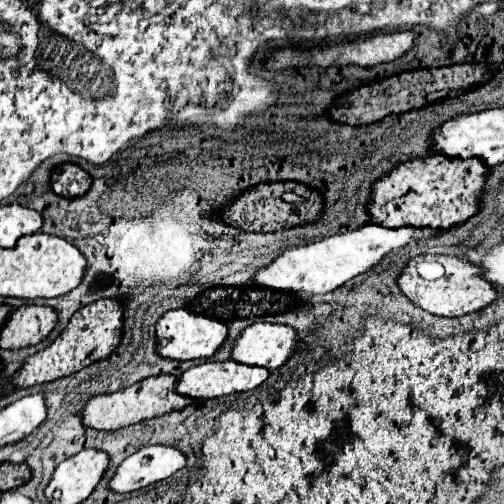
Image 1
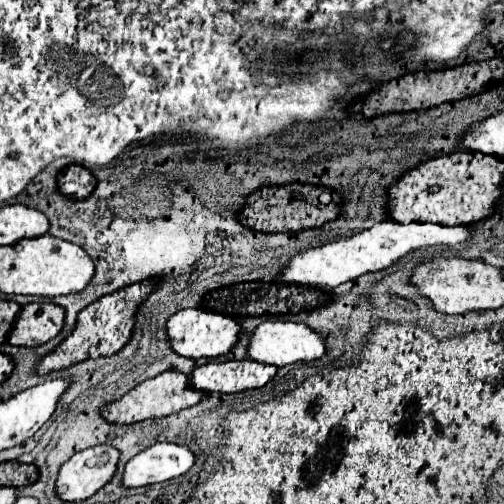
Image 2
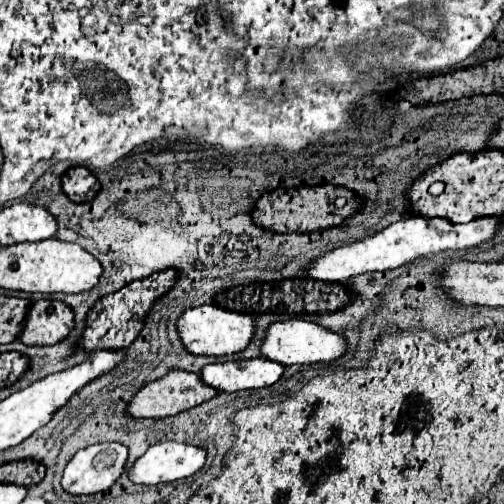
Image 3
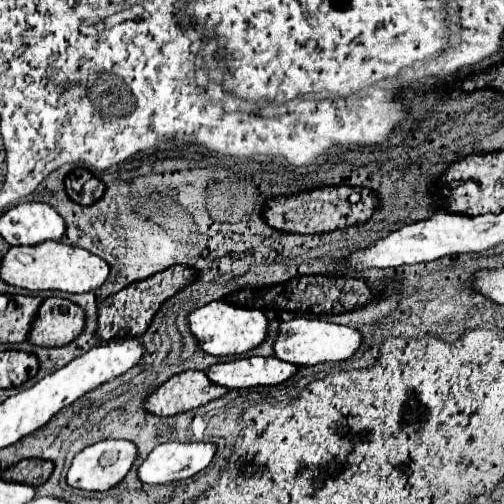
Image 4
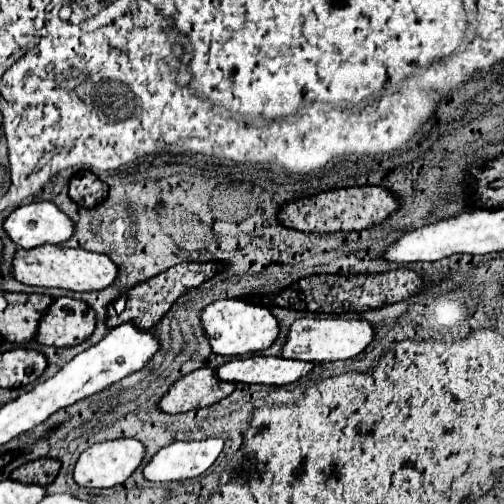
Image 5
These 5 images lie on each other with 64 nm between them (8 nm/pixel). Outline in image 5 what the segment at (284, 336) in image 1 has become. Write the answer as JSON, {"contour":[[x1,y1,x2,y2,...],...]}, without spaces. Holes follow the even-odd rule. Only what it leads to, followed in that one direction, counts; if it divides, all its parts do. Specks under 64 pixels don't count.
{"contour":[[300,318,290,324,282,344,282,358,304,362,330,362,346,360,360,354,374,338,374,328,366,320,340,320,340,318]]}

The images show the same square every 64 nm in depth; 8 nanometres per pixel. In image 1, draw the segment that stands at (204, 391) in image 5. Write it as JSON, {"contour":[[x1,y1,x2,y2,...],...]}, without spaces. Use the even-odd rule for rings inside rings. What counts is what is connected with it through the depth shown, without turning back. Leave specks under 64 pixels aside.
{"contour":[[152,376,144,378,124,390,112,392,112,394,100,394,92,396,84,410,82,410,82,424,94,430,120,430,126,426,132,426,136,422,168,414,172,410,180,410,184,406,192,404,192,400,180,396,176,392,176,378,174,376]]}

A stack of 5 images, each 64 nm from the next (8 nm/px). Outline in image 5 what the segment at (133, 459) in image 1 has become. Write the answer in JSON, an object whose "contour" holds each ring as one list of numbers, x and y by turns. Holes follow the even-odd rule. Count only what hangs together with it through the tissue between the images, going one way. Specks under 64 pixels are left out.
{"contour":[[206,438,198,442,172,442,152,456,152,460,144,466,142,474,150,482,196,478,214,464,222,448,222,438]]}

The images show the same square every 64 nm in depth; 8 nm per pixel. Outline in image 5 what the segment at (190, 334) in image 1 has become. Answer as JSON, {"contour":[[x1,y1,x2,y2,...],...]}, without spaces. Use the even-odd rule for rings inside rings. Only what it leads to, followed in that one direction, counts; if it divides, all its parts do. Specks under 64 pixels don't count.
{"contour":[[216,300,200,312,200,324,214,354,244,356,268,348,278,336,278,320,268,308,242,300]]}

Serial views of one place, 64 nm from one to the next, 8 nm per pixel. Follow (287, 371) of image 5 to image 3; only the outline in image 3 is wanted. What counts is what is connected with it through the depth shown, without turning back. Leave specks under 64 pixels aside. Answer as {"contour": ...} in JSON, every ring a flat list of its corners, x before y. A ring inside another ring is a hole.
{"contour":[[228,360,214,362,200,370,200,378,206,386,212,386,220,392,238,392,248,388,272,386,284,372,284,366,264,360]]}

